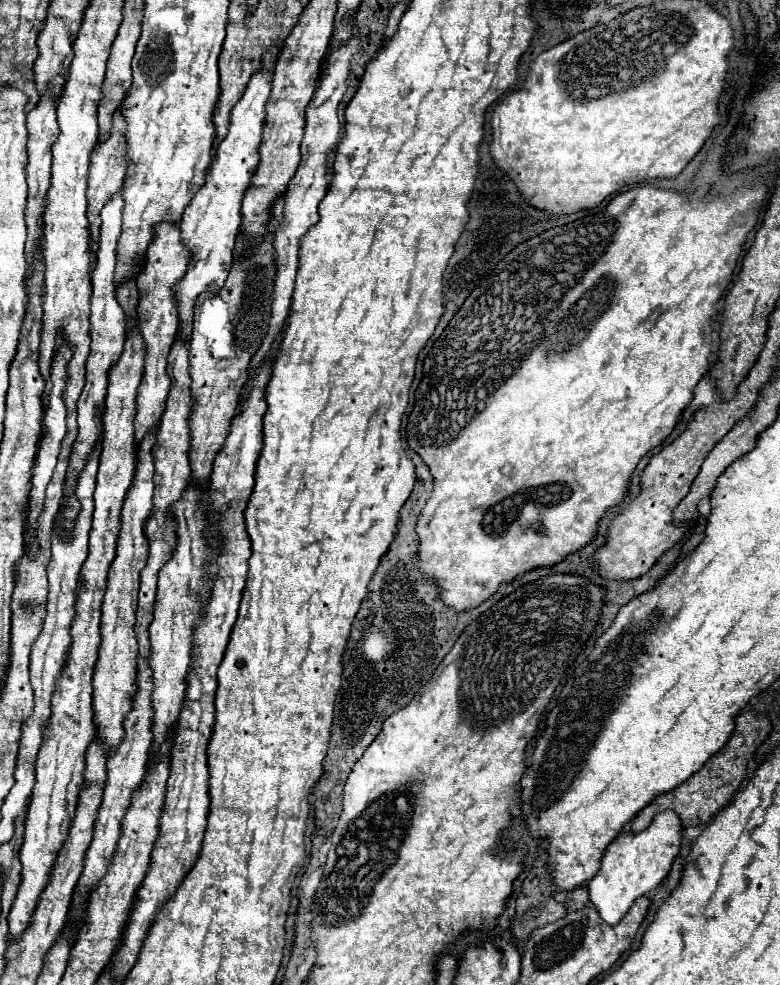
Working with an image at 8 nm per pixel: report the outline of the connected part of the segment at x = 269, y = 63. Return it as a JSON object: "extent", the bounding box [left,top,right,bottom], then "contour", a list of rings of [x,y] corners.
{"extent":[173,52,277,342],"contour":[[[277,52],[265,54],[265,68],[253,74],[243,98],[235,104],[231,112],[231,126],[227,138],[219,144],[213,164],[207,168],[205,186],[193,196],[189,208],[183,214],[179,224],[181,242],[191,252],[191,260],[185,276],[173,286],[173,294],[177,296],[179,310],[179,336],[189,342],[191,340],[191,322],[193,322],[193,306],[203,292],[219,292],[227,280],[229,268],[233,266],[233,246],[241,224],[241,200],[249,180],[259,164],[259,142],[265,124],[265,100],[269,98],[269,84],[275,68]]]}

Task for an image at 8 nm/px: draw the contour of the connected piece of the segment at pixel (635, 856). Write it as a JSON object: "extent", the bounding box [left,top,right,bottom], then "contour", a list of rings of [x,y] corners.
{"extent":[587,810,681,926],"contour":[[[671,810],[659,812],[653,818],[653,822],[641,832],[629,830],[619,834],[605,848],[601,858],[601,868],[587,884],[589,898],[593,906],[599,910],[601,918],[609,926],[615,926],[639,896],[649,894],[659,886],[659,882],[671,870],[671,864],[679,854],[679,848],[681,848],[681,820]]]}

